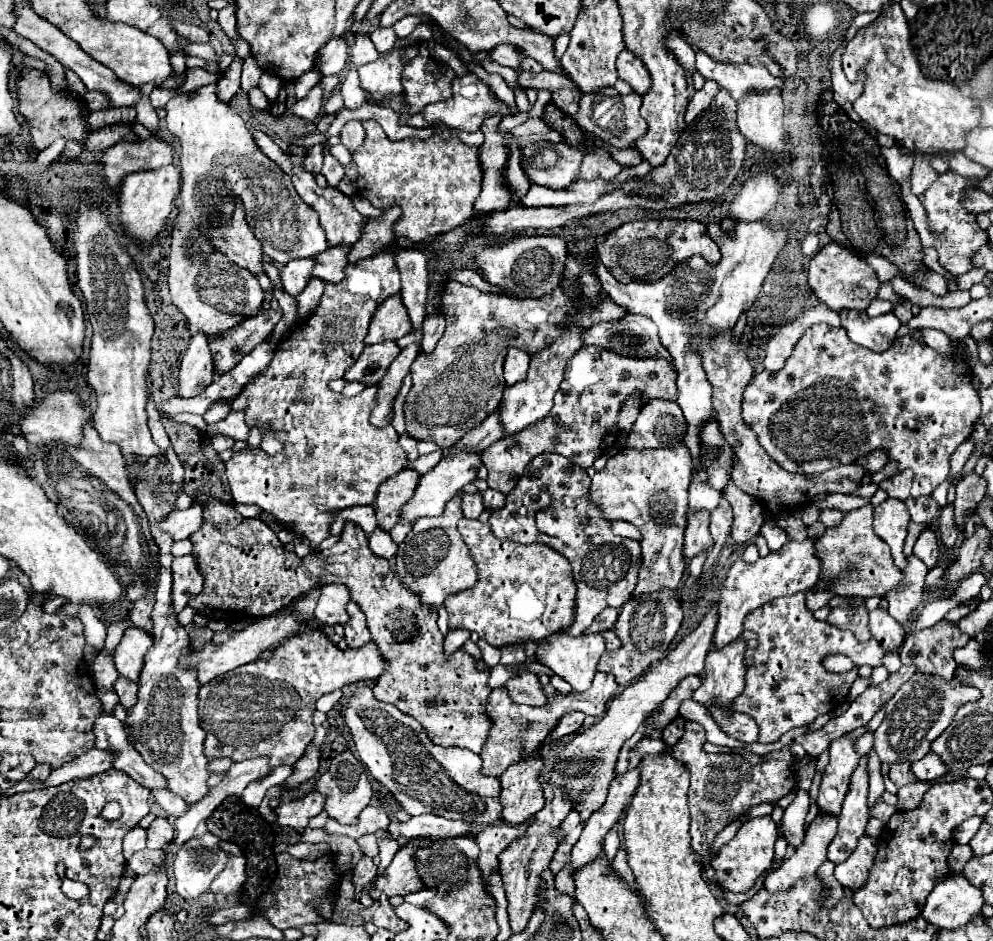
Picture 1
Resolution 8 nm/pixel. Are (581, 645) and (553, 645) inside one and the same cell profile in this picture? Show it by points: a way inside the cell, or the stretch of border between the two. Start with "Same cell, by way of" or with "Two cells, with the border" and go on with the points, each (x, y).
Same cell, by way of (569, 654)

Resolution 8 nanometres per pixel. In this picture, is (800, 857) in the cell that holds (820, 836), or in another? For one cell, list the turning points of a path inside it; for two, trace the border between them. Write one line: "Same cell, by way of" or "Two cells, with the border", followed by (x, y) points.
Same cell, by way of (812, 847)

